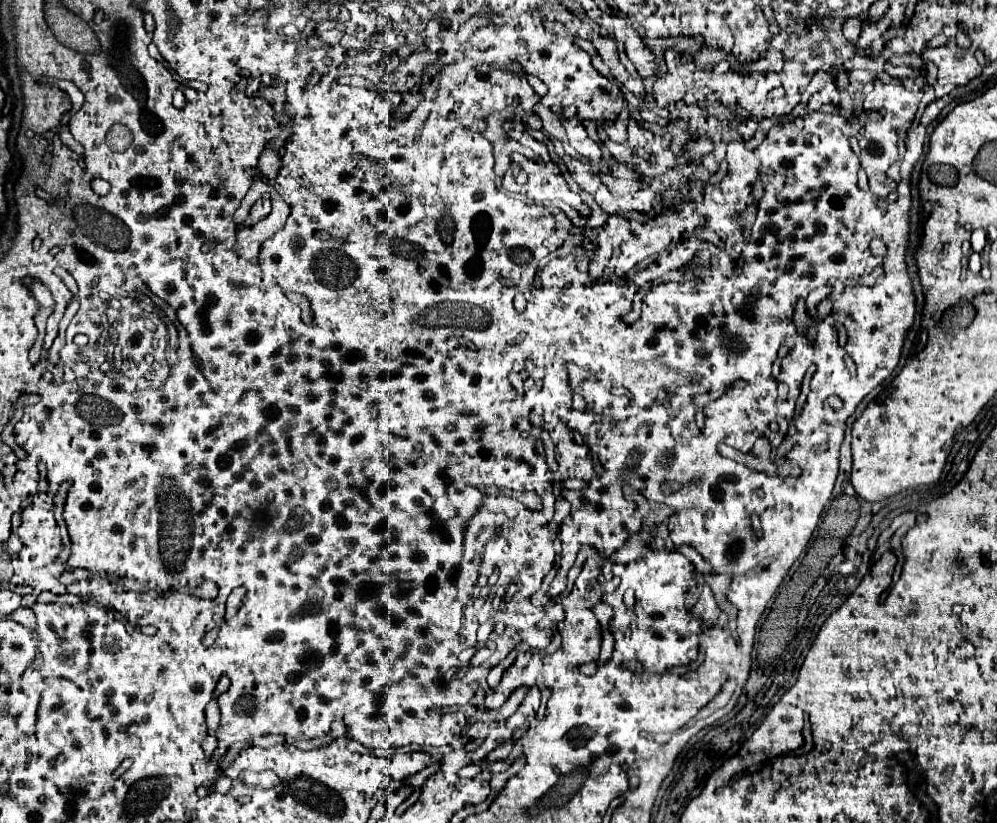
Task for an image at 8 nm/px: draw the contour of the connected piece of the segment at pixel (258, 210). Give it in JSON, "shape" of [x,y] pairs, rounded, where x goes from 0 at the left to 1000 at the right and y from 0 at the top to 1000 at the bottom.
{"shape":[[[266,235],[266,237],[262,237],[256,247],[254,247],[254,252],[252,252],[252,261],[248,264],[248,269],[244,271],[244,276],[252,276],[252,273],[256,273],[260,266],[264,266],[268,259],[272,256],[272,242],[270,242],[270,235]]]}

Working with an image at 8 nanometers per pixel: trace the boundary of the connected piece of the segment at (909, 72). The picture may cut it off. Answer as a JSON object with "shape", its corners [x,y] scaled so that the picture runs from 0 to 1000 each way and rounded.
{"shape":[[[893,75],[888,78],[888,86],[903,98],[917,91],[917,85],[914,81],[909,79],[897,80]]]}

